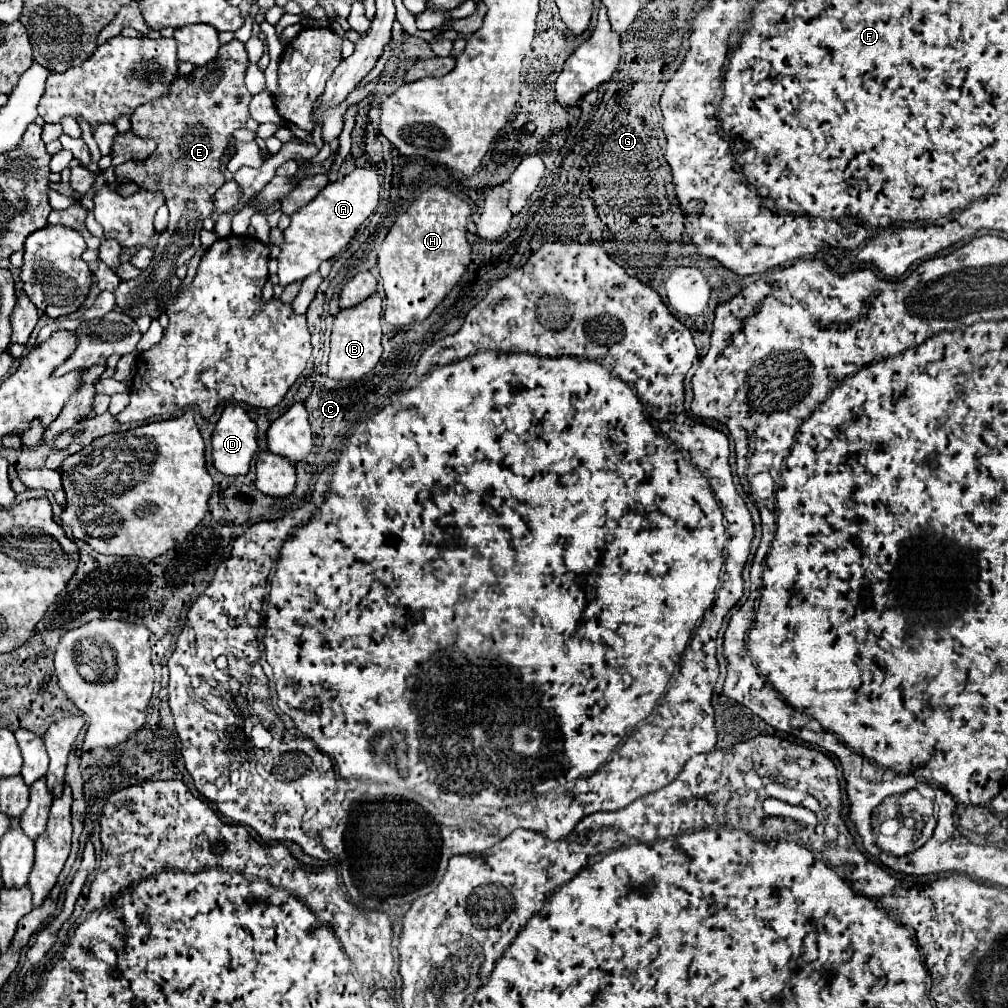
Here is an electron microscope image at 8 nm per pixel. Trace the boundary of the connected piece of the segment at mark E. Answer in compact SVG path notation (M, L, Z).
M232 39L220 47L214 63L196 67L192 73L178 77L170 85L166 97L140 105L134 111L132 131L142 139L154 139L158 147L146 161L118 165L116 173L132 179L138 187L162 193L170 209L170 223L158 239L152 265L138 279L122 281L114 289L116 311L128 313L130 317L156 317L158 305L178 289L180 279L176 277L176 267L186 265L198 251L202 221L212 213L212 195L226 181L220 171L220 157L232 141L232 133L246 127L250 117L248 103L252 95L244 85L248 65L250 61L244 43Z

